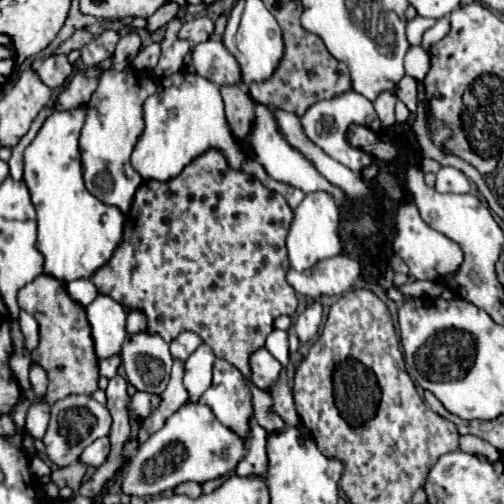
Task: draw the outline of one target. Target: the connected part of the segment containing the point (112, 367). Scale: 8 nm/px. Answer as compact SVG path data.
M120 354L112 356L112 358L106 358L106 360L100 360L98 362L98 368L100 368L100 376L106 376L106 378L114 378L118 374L118 368L122 364L122 358Z

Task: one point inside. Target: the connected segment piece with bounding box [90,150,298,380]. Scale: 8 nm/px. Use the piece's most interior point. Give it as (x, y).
(205, 252)

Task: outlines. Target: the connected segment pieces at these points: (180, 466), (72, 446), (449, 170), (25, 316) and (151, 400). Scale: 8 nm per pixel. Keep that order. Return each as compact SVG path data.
M188 402L174 412L162 430L152 434L128 464L122 476L122 490L128 496L156 496L174 490L182 482L210 482L220 476L234 474L238 462L246 456L246 444L232 428L224 428L216 420L212 408L200 402Z
M82 394L66 396L64 400L58 400L56 404L50 406L50 424L42 438L46 446L44 452L54 466L66 468L80 460L80 454L84 452L86 446L92 444L94 438L98 440L102 436L108 436L110 426L112 426L112 416L108 408L98 404L92 396L82 396Z
M444 166L436 174L436 190L438 192L454 192L454 194L466 194L470 192L470 180L456 168Z
M20 312L20 330L24 334L24 342L26 342L26 348L28 350L34 350L36 344L38 344L38 322L32 314L28 312Z
M136 392L130 398L130 416L132 418L146 418L160 402L160 396L148 394L148 392Z

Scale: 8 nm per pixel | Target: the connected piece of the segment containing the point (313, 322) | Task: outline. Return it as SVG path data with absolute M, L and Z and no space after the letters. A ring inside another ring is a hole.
M316 300L298 316L298 320L294 324L294 330L296 330L302 344L318 334L320 322L322 322L322 304Z

